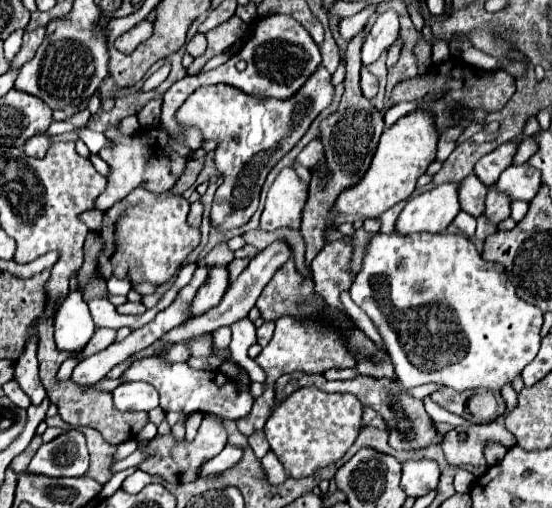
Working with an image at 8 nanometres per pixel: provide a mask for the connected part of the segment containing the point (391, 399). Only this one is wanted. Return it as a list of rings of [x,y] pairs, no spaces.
[[[295,371],[295,373],[283,375],[283,377],[277,379],[277,385],[275,385],[277,401],[283,401],[295,389],[305,387],[305,385],[313,385],[313,387],[317,387],[321,391],[327,391],[327,393],[353,393],[363,405],[371,407],[373,411],[377,411],[383,417],[383,421],[389,429],[389,445],[397,451],[401,451],[401,449],[413,449],[415,451],[415,449],[423,449],[423,447],[429,447],[429,445],[443,443],[443,435],[437,431],[435,423],[425,413],[423,401],[411,397],[409,391],[399,381],[389,381],[387,377],[375,379],[375,377],[363,377],[363,375],[357,375],[355,379],[349,379],[349,381],[327,381],[323,375]]]

